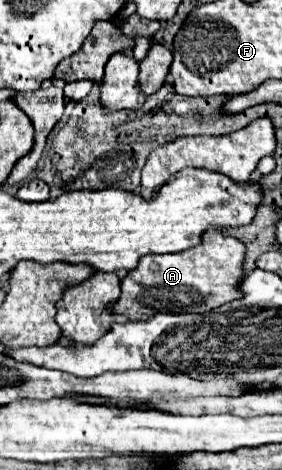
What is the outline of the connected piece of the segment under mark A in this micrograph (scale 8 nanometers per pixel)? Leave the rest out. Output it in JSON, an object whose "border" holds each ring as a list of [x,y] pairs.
{"border":[[[207,230],[201,236],[201,244],[195,248],[163,256],[143,256],[139,266],[121,280],[121,296],[107,306],[107,310],[111,310],[111,314],[121,314],[127,320],[147,320],[159,312],[209,312],[241,296],[237,286],[245,276],[243,256],[245,246],[239,240],[221,230]]]}

